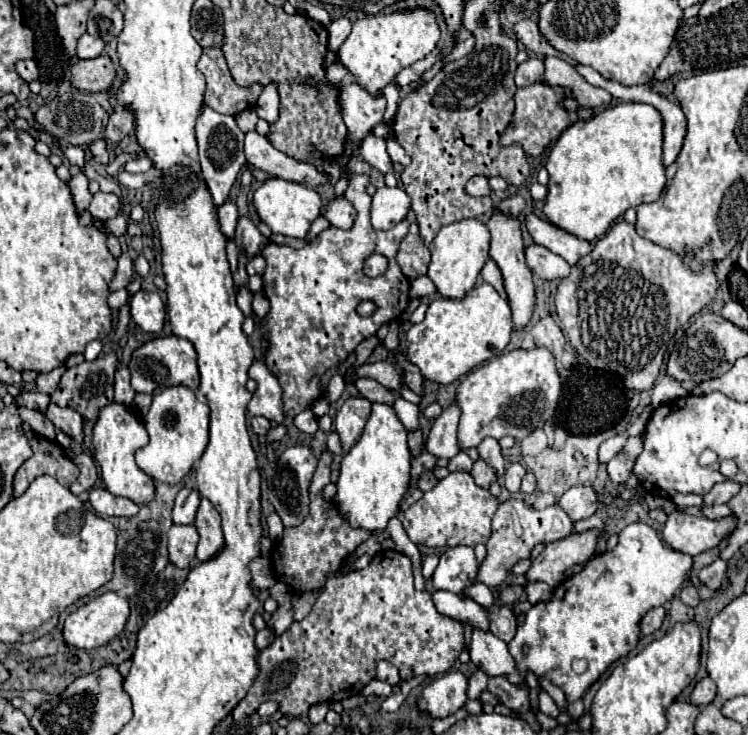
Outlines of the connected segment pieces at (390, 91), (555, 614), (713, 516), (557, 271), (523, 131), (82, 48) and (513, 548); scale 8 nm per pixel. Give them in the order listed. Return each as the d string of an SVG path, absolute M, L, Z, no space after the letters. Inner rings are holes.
M388 84L388 86L384 86L382 88L382 94L384 94L384 98L386 98L386 102L388 102L388 108L386 108L386 114L384 114L384 118L386 118L386 122L390 122L392 118L394 118L394 114L396 114L396 108L398 108L398 88L394 86L394 84Z
M634 522L634 524L626 526L626 528L620 532L620 542L618 542L618 546L616 546L614 550L592 556L592 558L584 564L582 572L574 574L572 578L568 578L568 580L564 580L560 586L556 586L556 590L552 592L552 598L550 598L548 602L538 602L538 604L534 604L534 606L526 612L524 622L518 626L516 636L514 636L512 642L508 644L508 650L510 650L510 654L512 654L514 660L516 660L516 668L518 668L520 676L526 678L526 672L534 672L536 678L546 678L546 680L550 680L554 686L558 686L558 688L566 694L566 700L568 700L570 704L576 702L576 700L580 700L580 698L584 696L584 692L592 686L592 682L596 682L596 680L606 672L606 668L608 668L612 662L616 662L618 658L626 656L626 654L628 654L628 652L638 644L638 640L640 640L640 620L642 620L642 616L644 616L650 608L662 606L662 604L666 604L670 598L674 598L676 592L686 584L686 578L690 576L690 570L692 570L692 556L682 554L682 552L676 552L676 550L672 550L670 546L664 546L664 542L660 540L660 536L656 534L654 528L650 528L648 524L642 524L642 522ZM524 646L528 646L528 654L526 654L526 656L522 656L522 648L524 648ZM576 658L584 658L584 660L588 662L586 672L576 674L576 672L572 670L572 660L576 660Z
M722 504L722 506L704 506L702 508L702 514L706 518L710 518L710 520L720 520L720 518L732 516L732 510L726 504Z
M530 244L524 248L526 252L526 264L528 268L538 274L542 280L554 280L554 278L566 278L568 276L568 262L564 258L552 254L546 246Z
M532 84L526 88L520 88L516 92L516 110L514 110L514 118L508 124L508 130L504 132L504 138L500 142L504 142L504 146L508 144L520 144L528 156L538 156L542 154L542 150L560 136L560 132L568 126L572 126L576 120L588 120L592 118L592 110L590 108L580 108L576 112L568 112L566 108L560 106L560 100L564 96L570 96L568 90L564 88L552 88L548 84Z
M86 32L86 34L82 34L82 36L78 38L76 56L78 56L78 58L96 58L96 56L100 56L100 54L104 52L104 48L106 48L106 44L100 42L100 38L90 36L90 34Z
M514 498L506 500L498 506L498 510L492 518L492 534L486 542L488 556L480 564L476 580L484 582L490 588L496 588L506 580L510 568L516 562L530 556L530 552L534 550L536 544L556 542L560 538L566 538L572 532L574 532L574 522L568 518L568 514L564 514L564 510L560 510L560 506L548 506L544 510L532 510L532 506L524 504L522 500L514 500Z

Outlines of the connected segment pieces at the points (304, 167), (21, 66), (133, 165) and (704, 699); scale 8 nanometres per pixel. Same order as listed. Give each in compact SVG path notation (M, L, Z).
M248 132L246 140L244 140L244 152L246 152L246 160L258 168L268 172L270 176L276 178L284 178L290 182L298 182L298 184L308 184L308 186L322 186L330 182L330 174L328 172L318 172L314 164L310 162L300 162L294 160L290 156L286 156L284 152L276 150L266 136L260 136L258 132Z
M20 60L20 62L16 62L16 72L18 72L26 82L38 80L38 68L36 68L34 60Z
M143 158L128 161L124 166L124 170L133 171L133 173L144 173L147 172L151 167L152 162L148 158Z
M704 676L704 678L694 686L692 696L690 696L690 702L696 704L696 706L706 706L706 704L710 704L710 702L714 700L714 696L716 696L716 684L714 684L708 676Z

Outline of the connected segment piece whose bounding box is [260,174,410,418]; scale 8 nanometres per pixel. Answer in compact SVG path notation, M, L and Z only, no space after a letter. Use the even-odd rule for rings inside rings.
M360 174L354 176L346 188L344 196L354 204L357 212L350 230L330 226L304 248L296 250L268 242L260 252L266 258L262 290L270 300L270 312L262 320L262 334L270 340L266 366L282 386L286 416L294 418L302 410L308 410L316 398L322 398L324 392L320 390L320 378L326 370L342 362L362 340L376 334L384 322L400 318L408 306L410 282L400 272L396 252L410 224L404 220L386 232L372 230L372 197L366 191L369 185L369 177ZM372 252L388 258L388 270L376 278L368 278L362 272L362 266ZM362 300L376 302L378 310L374 316L362 318L356 314L356 306Z

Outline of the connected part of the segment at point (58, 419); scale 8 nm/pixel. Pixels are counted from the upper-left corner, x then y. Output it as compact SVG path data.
M50 404L44 414L52 420L52 424L56 428L60 428L64 434L68 434L74 442L82 444L82 440L84 440L82 416L76 414L76 410L68 410L68 408L60 408L56 404Z

